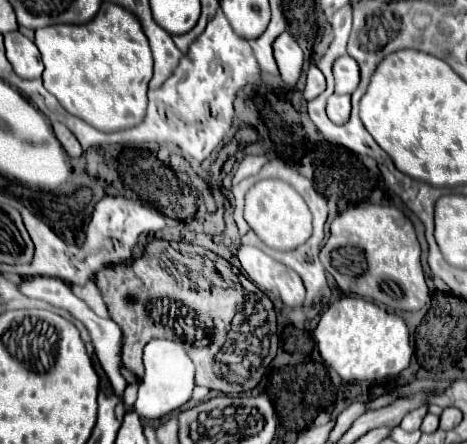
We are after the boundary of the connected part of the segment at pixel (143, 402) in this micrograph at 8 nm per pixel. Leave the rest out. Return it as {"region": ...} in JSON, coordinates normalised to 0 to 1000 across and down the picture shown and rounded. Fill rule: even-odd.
{"region":[[[328,766],[310,779],[306,815],[310,815],[310,842],[293,860],[293,901],[287,912],[289,928],[302,941],[315,941],[315,946],[349,941],[362,928],[388,919],[409,896],[409,883],[418,869],[413,860],[418,829],[388,775],[366,766]]]}

